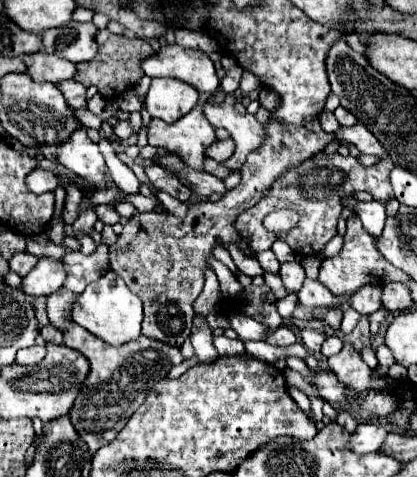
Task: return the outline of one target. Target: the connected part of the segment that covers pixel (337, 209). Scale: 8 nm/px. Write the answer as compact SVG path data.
M317 154L309 160L305 160L295 170L289 170L285 176L281 176L271 186L267 198L263 198L251 210L243 212L237 218L235 228L239 232L249 232L251 234L249 246L255 254L261 252L261 250L269 250L271 244L275 242L275 234L271 234L263 228L263 216L267 216L273 210L291 208L291 210L299 212L301 224L297 228L293 228L291 232L281 234L281 238L291 246L291 250L297 256L315 256L337 234L337 220L341 218L341 208L343 208L343 198L345 196L351 196L355 192L365 190L377 202L387 204L389 200L393 200L393 190L391 190L391 182L389 182L389 172L393 170L393 166L395 164L391 162L391 158L383 158L375 166L367 168L367 166L361 166L357 162L357 158L353 158L353 156L341 156L341 154L321 156L321 154Z

